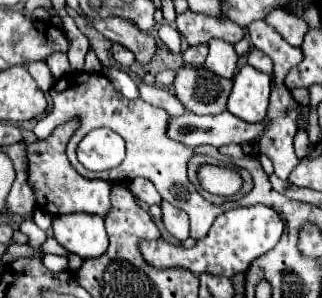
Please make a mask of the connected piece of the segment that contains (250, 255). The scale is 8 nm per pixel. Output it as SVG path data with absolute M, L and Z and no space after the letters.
M248 206L248 208L232 208L224 214L220 214L214 224L212 230L206 238L198 240L196 246L192 248L182 248L182 246L174 246L170 242L162 240L154 240L154 242L140 242L140 250L144 254L144 258L158 268L172 268L172 266L184 266L190 272L194 272L196 276L208 272L208 274L218 274L218 276L234 276L234 274L242 274L246 272L246 268L250 266L250 262L262 254L266 254L268 250L272 250L276 246L276 242L280 240L284 230L284 222L278 216L278 212L274 212L268 206Z

